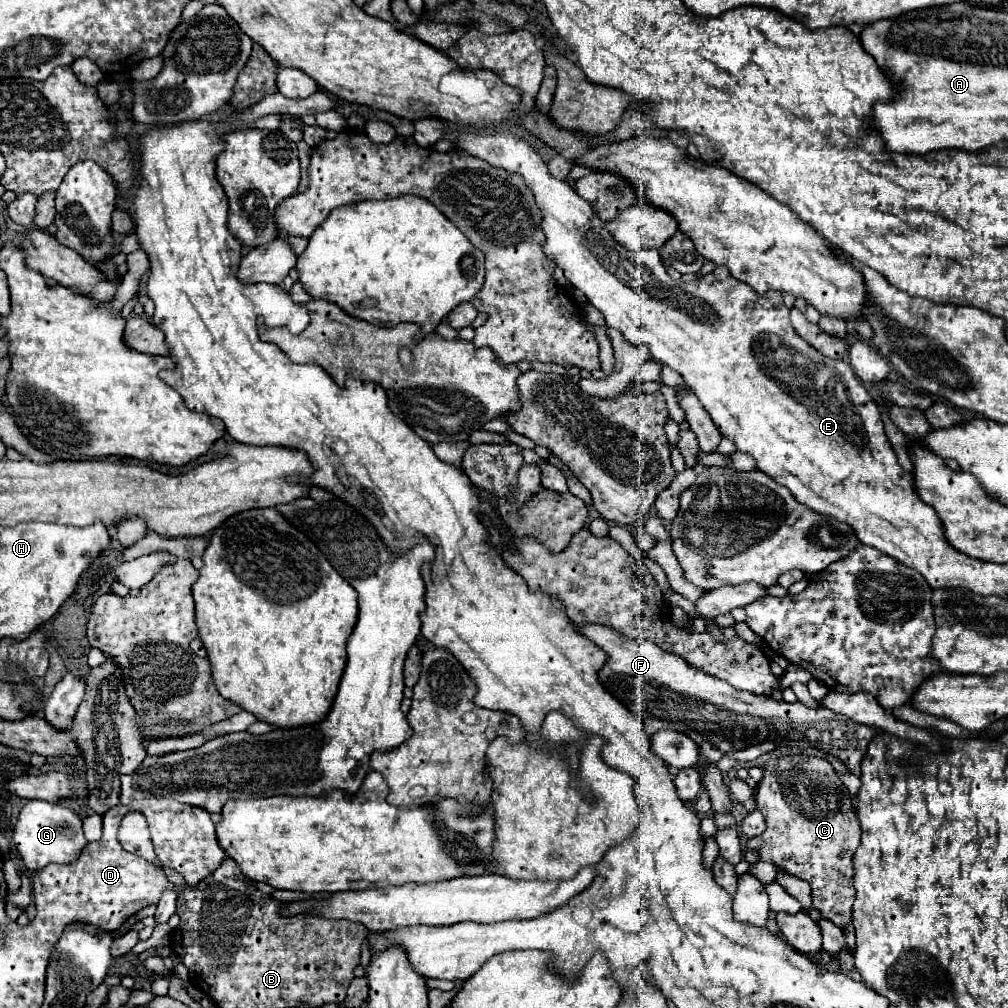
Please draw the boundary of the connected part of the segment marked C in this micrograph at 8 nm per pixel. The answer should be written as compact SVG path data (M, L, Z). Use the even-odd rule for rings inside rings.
M785 757L773 759L765 765L765 777L759 783L757 793L757 807L767 819L767 831L759 837L747 841L747 851L757 851L761 861L773 863L777 869L795 875L807 881L813 889L813 907L821 911L821 915L833 921L839 927L851 923L851 907L855 901L855 887L853 887L853 865L851 857L861 839L859 819L855 815L853 797L849 795L847 787L843 785L841 777L835 773L833 765L823 757Z

